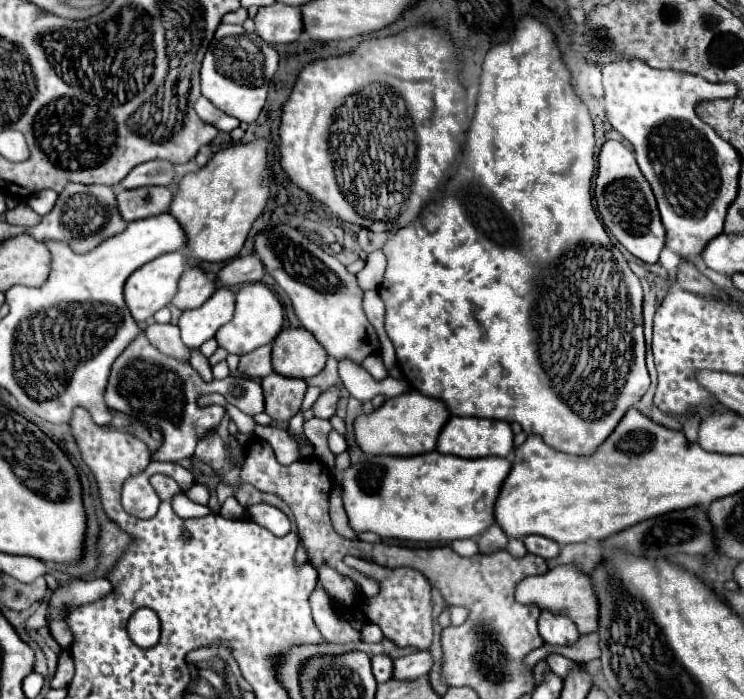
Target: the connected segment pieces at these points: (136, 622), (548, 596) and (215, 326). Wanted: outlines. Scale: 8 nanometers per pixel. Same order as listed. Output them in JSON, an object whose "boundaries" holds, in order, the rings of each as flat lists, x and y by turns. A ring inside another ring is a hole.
{"boundaries":[[[141,608,132,615,132,619,130,619,130,639,136,641,140,647,152,647,154,643,158,643,160,632,160,620,152,609],[150,633,154,633,154,635,150,635],[142,637,144,639,148,637,148,641,142,641]],[[560,565,550,569,544,575,536,575,536,577,526,577,516,585,516,593,514,593,518,603,530,603,536,605,542,611,550,611,554,615,566,615,570,617,580,633,592,633,596,631,598,623,598,615,596,615,596,597,592,595,592,585,588,583,586,573,578,571,572,565]],[[218,287,202,307,182,313,178,321,182,343,190,349,198,349,204,341,212,339,214,333,232,319,232,315,234,293,228,287]]]}

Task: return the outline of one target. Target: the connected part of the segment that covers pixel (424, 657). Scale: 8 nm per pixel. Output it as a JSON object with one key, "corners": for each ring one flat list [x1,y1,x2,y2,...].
{"corners":[[416,651,406,657,394,659,394,679,398,681,412,681,430,671,432,657,428,651]]}

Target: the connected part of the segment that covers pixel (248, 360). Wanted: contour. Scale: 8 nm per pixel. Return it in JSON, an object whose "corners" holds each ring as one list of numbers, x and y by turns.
{"corners":[[262,345,252,353,246,353,240,357,238,373,248,379,262,379,272,373,272,363,270,363,270,345]]}

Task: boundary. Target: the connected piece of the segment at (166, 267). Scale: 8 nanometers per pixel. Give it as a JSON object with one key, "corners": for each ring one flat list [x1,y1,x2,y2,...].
{"corners":[[180,251,160,255,160,259,154,259,152,263,146,263,140,269,136,269,124,285,124,299,126,299,126,305,132,313,132,317,140,323,140,321,146,321,148,317,152,317,158,309,166,307,172,301,172,297,176,295,176,285,178,285,178,279,182,273,184,273,184,255]]}

